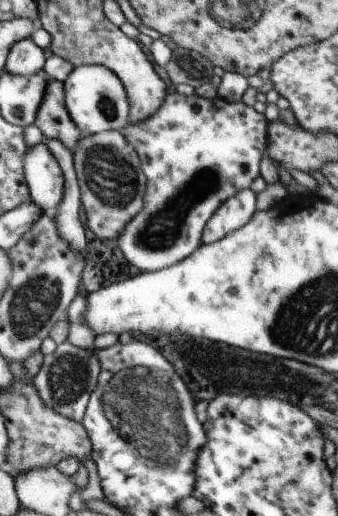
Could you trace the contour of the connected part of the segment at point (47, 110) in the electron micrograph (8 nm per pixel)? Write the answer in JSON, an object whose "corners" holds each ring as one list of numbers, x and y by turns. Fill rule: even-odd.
{"corners":[[47,78,45,98,39,107,35,124,42,130,46,140,57,140,74,153,80,137,84,135,68,113,63,83]]}

